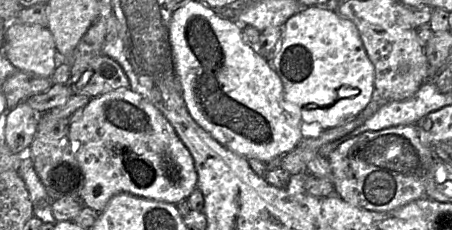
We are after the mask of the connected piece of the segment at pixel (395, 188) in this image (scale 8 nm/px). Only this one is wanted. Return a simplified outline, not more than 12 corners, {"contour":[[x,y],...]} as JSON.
{"contour":[[410,124],[327,158],[337,196],[388,212],[425,197],[435,157]]}

